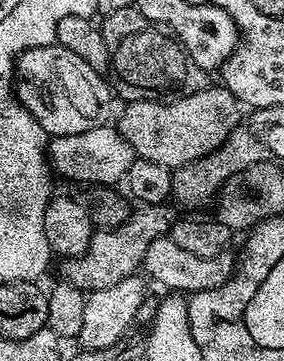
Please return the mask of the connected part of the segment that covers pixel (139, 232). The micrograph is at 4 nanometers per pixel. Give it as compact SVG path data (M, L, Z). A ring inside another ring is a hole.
M137 206L131 217L121 227L93 230L92 240L86 253L63 260L63 278L83 293L110 289L110 285L118 285L118 281L133 278L141 270L146 257L146 249L155 239L167 235L164 219L160 219L156 211L144 211Z

